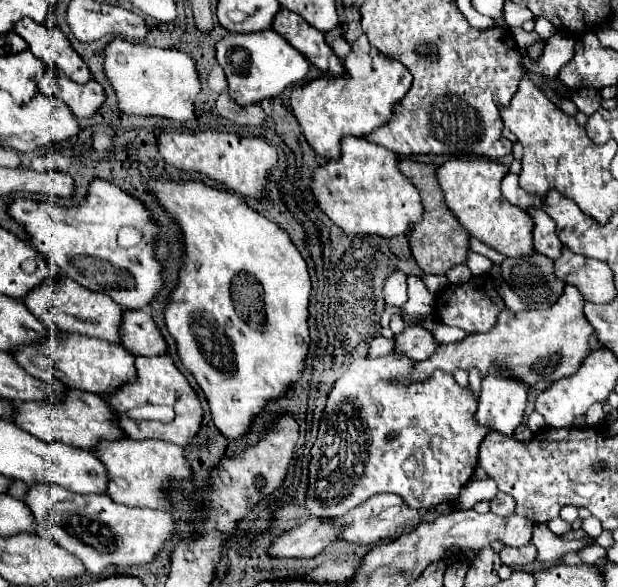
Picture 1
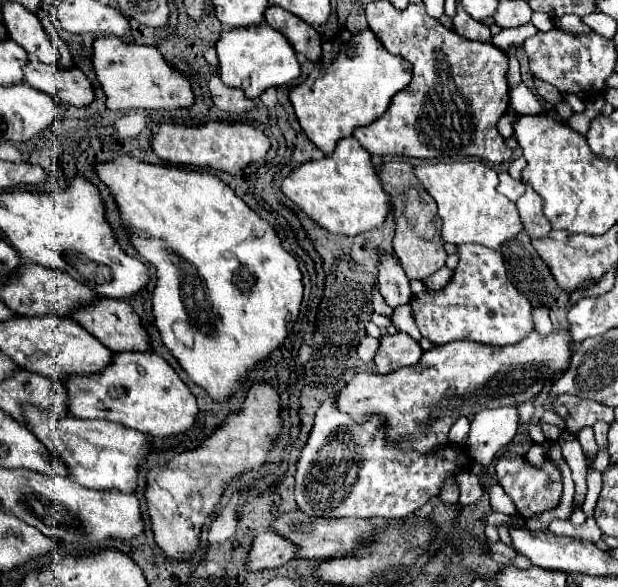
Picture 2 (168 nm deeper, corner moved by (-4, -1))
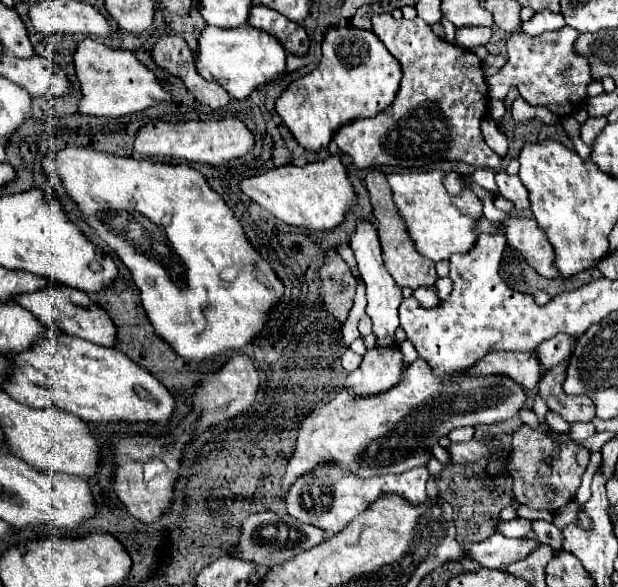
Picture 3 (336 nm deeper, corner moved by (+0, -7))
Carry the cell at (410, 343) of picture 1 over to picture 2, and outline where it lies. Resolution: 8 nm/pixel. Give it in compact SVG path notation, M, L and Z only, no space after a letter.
M384 333L378 341L380 341L380 347L378 347L378 353L374 355L376 375L386 375L400 367L414 365L416 361L420 361L422 349L418 341L414 341L408 333L394 333L394 335Z

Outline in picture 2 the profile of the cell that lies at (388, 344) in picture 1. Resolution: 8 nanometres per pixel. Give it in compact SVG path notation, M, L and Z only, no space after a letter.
M362 337L360 343L358 343L358 347L356 347L356 351L358 351L358 357L366 363L367 370L370 373L373 373L374 351L378 351L378 341L376 341L374 337Z

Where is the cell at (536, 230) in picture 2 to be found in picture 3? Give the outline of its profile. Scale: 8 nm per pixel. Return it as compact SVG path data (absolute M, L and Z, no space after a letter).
M504 171L496 173L496 183L498 183L498 191L500 195L508 197L516 209L528 209L530 201L528 201L528 191L522 185L518 175L508 175Z

